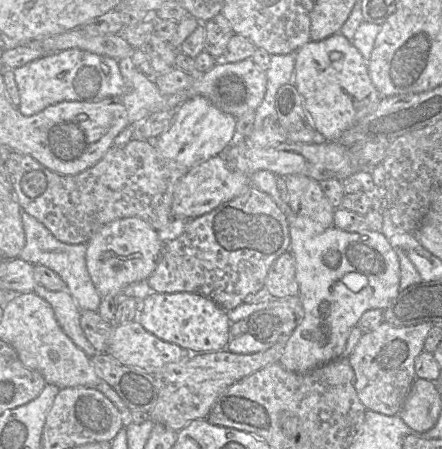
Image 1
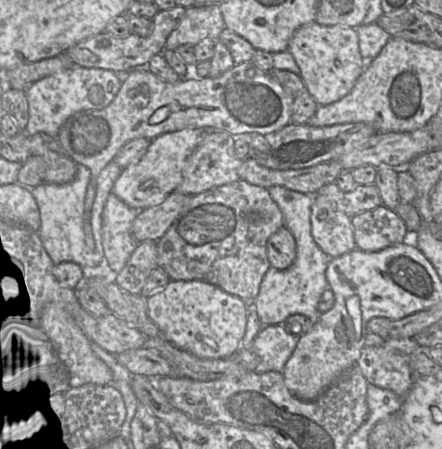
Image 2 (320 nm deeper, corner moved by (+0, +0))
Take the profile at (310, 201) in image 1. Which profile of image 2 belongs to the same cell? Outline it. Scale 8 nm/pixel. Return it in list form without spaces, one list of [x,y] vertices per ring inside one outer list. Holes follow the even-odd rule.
[[[313,196],[310,220],[311,234],[315,243],[331,259],[356,249],[351,217],[340,211],[330,199]]]

